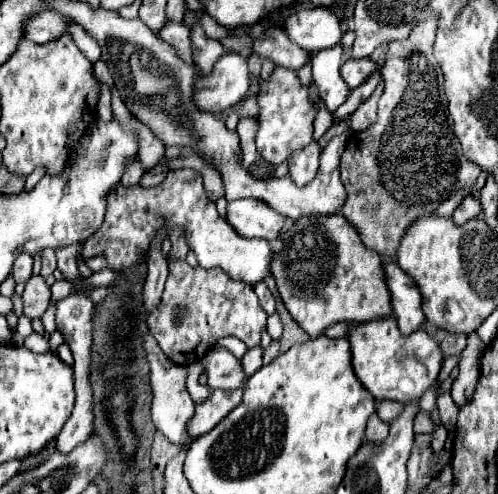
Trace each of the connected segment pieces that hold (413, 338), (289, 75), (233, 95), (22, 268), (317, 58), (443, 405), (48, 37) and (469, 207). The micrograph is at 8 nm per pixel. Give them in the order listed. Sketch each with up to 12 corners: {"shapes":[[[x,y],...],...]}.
{"shapes":[[[351,322],[355,376],[377,400],[419,398],[441,372],[425,330]],[[291,68],[259,78],[257,152],[271,164],[313,140],[317,106]],[[223,54],[195,78],[195,106],[219,114],[249,88],[245,58]],[[19,256],[13,264],[13,280],[27,282],[31,278],[33,258]],[[341,44],[311,58],[313,84],[329,112],[351,88],[341,78]],[[450,390],[437,398],[443,426],[455,430],[459,406]],[[45,10],[27,20],[23,38],[45,44],[69,34],[73,20]],[[475,196],[455,208],[455,224],[479,216],[481,202]]]}

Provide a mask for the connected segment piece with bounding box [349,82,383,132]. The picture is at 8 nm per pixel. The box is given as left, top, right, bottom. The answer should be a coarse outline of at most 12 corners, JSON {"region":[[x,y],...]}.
{"region":[[383,82],[349,118],[353,132],[367,130],[377,120],[377,100]]}

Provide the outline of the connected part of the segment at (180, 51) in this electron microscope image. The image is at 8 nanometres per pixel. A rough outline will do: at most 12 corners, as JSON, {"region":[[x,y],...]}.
{"region":[[165,22],[159,38],[171,44],[177,56],[195,64],[191,58],[189,28]]}

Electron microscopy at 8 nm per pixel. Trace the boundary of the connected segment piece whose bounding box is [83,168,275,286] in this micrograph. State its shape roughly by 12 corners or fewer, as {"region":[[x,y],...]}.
{"region":[[201,174],[153,188],[117,184],[83,256],[129,270],[163,226],[187,232],[203,268],[251,286],[271,274],[269,242],[243,238]]}

